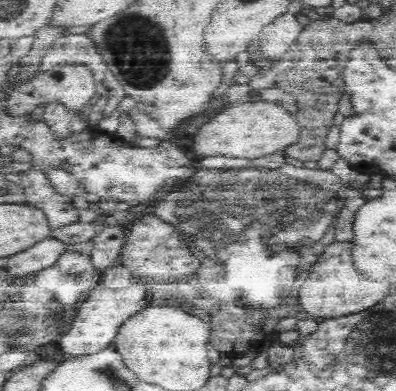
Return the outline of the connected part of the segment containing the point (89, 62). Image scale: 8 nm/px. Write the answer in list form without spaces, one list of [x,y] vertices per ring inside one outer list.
[[[84,34],[58,37],[43,57],[39,73],[58,64],[80,64],[90,70],[93,80],[107,91],[104,117],[110,115],[124,98],[120,84],[98,55],[93,43]]]

